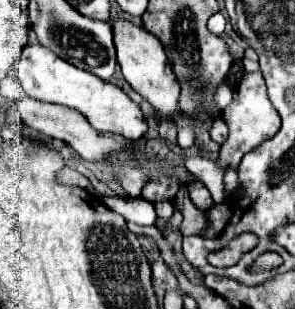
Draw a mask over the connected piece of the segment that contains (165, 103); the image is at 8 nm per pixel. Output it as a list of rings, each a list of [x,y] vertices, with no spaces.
[[[119,18],[117,22],[111,22],[113,26],[113,42],[117,48],[117,60],[121,66],[121,72],[125,76],[125,80],[131,84],[131,88],[135,92],[139,92],[161,116],[165,118],[173,118],[179,112],[179,84],[173,76],[171,64],[167,62],[167,54],[163,50],[163,44],[159,42],[159,38],[155,38],[151,32],[143,30],[143,26],[135,26],[133,22],[127,22],[123,18]]]

